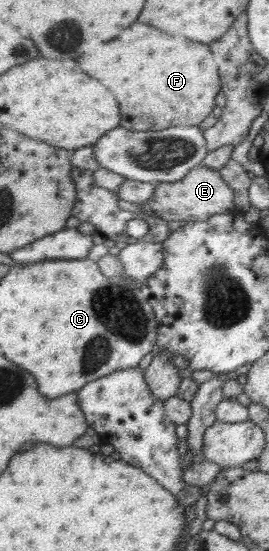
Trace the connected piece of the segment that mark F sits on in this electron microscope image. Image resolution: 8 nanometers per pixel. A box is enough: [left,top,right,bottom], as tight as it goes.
[81,24,222,132]

